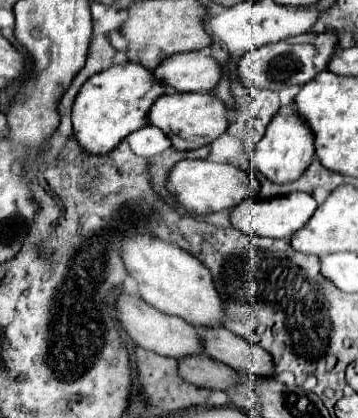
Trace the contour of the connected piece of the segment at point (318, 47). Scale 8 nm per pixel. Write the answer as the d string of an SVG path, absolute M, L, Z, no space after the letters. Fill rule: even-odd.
M307 32L295 38L271 42L267 46L261 46L259 50L245 53L238 61L239 81L246 88L263 88L263 90L283 90L295 84L303 86L325 70L337 46L339 46L337 34L333 32Z

